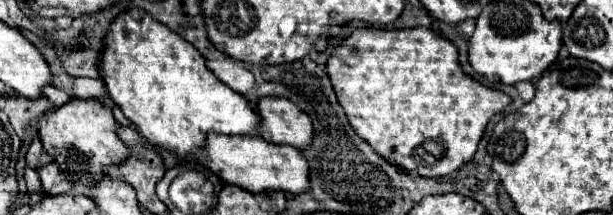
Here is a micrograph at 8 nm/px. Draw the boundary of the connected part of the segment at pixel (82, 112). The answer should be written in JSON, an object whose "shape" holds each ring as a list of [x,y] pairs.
{"shape":[[[70,99],[56,111],[40,117],[40,139],[44,149],[54,157],[58,167],[68,179],[78,175],[92,175],[92,179],[106,177],[104,169],[110,165],[120,165],[130,157],[130,147],[118,137],[120,123],[96,99]]]}

